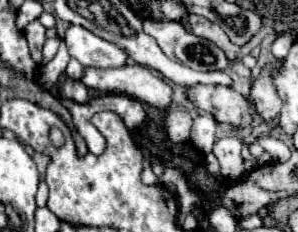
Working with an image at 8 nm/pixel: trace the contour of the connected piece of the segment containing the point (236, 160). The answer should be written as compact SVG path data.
M225 137L215 141L213 155L221 163L221 175L225 179L237 179L245 171L241 159L241 141L237 137Z

